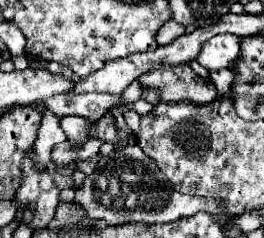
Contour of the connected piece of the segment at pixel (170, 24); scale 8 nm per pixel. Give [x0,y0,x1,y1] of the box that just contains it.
[157,20,185,46]

